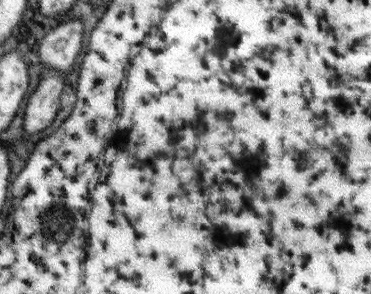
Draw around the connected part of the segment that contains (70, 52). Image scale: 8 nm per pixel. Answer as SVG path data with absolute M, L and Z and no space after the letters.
M68 20L49 30L38 46L38 58L43 66L68 72L80 51L85 50L82 32L84 26L80 20Z

